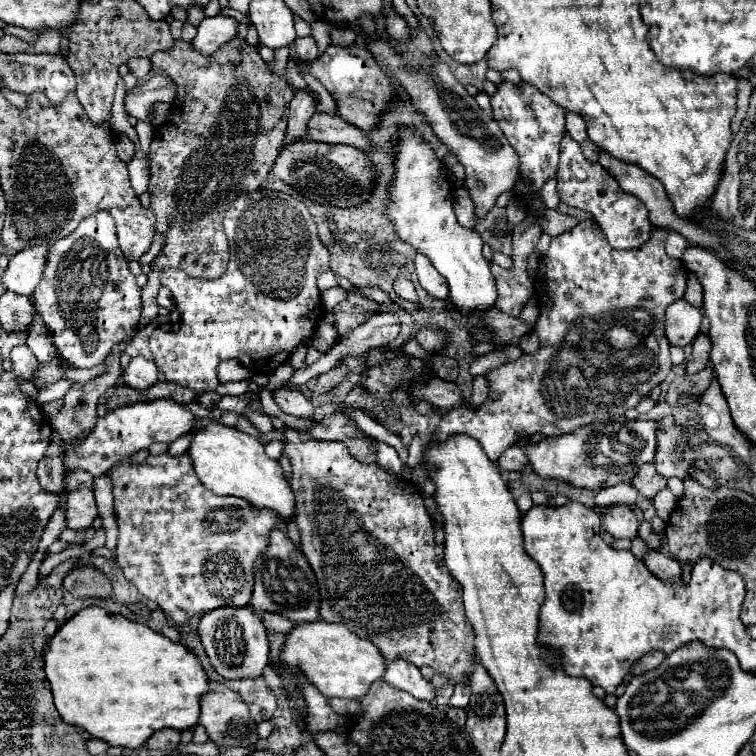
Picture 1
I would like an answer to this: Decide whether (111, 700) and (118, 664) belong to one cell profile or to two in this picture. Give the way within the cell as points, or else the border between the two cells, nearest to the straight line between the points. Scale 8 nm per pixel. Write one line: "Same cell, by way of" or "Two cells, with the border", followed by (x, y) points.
Same cell, by way of (106, 678)

